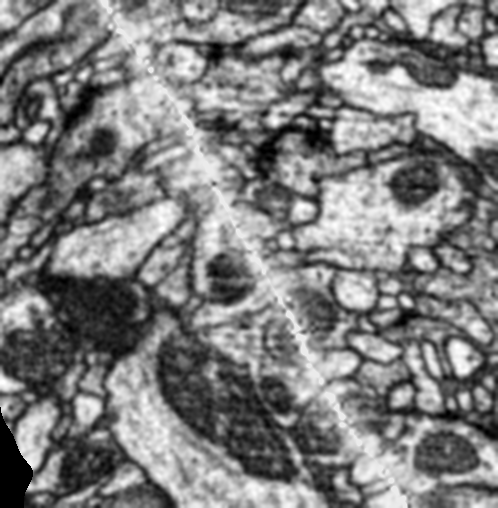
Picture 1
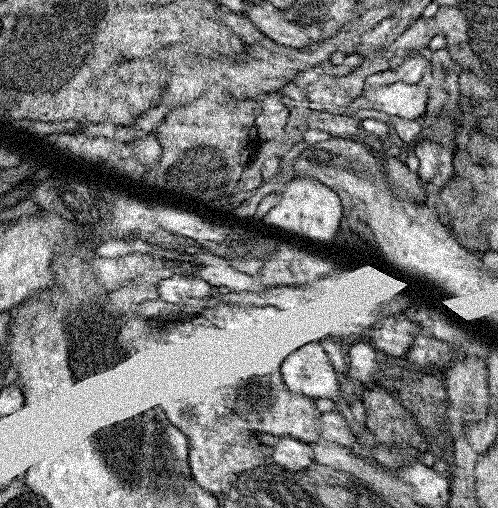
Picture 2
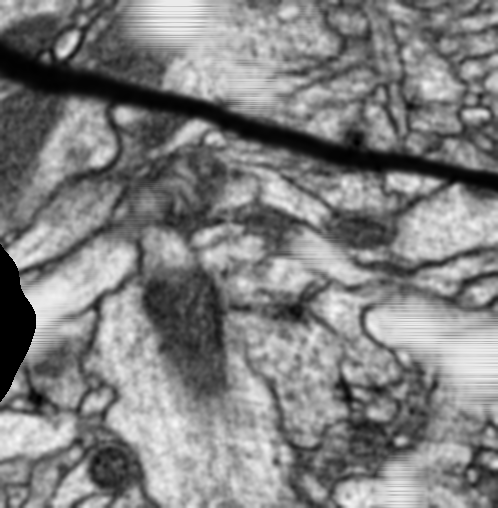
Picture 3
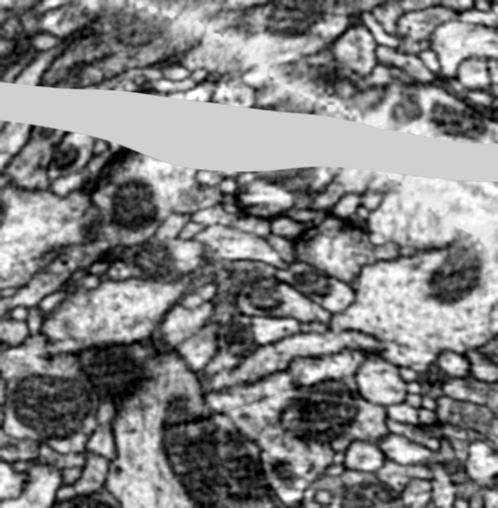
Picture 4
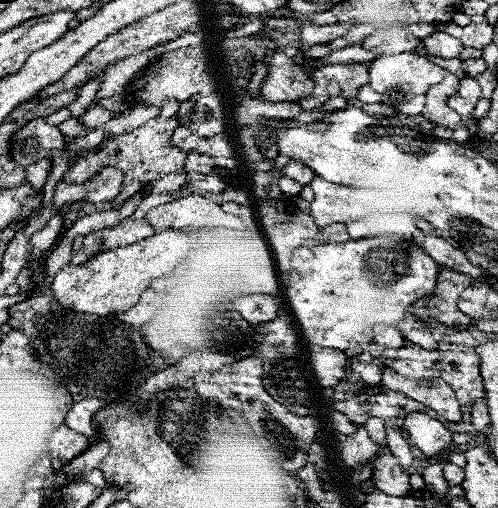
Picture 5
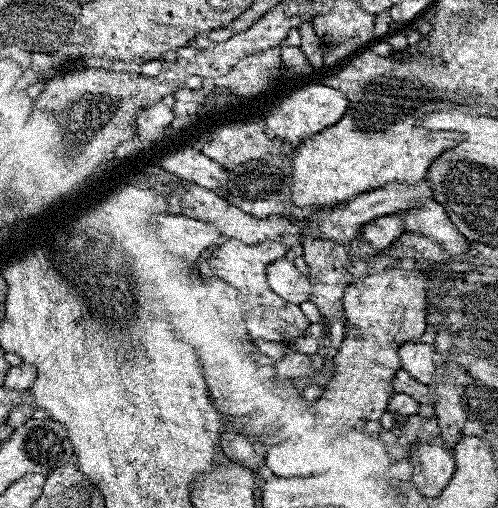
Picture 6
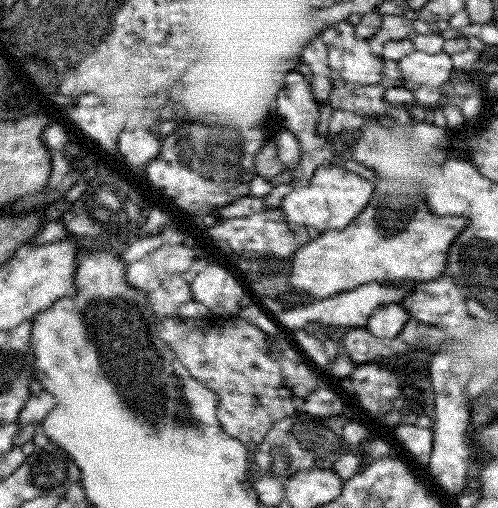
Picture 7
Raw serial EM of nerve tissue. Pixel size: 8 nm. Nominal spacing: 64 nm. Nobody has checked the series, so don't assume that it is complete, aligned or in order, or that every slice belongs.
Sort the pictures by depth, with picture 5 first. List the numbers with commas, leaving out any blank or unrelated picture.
5, 1, 4, 2, 7, 3, 6

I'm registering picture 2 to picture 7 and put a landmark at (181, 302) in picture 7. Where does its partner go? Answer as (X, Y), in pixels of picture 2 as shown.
(150, 300)

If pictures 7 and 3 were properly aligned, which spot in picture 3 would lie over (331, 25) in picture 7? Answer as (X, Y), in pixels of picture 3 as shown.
(407, 42)

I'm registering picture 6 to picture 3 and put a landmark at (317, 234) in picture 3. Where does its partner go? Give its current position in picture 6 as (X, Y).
(208, 194)

